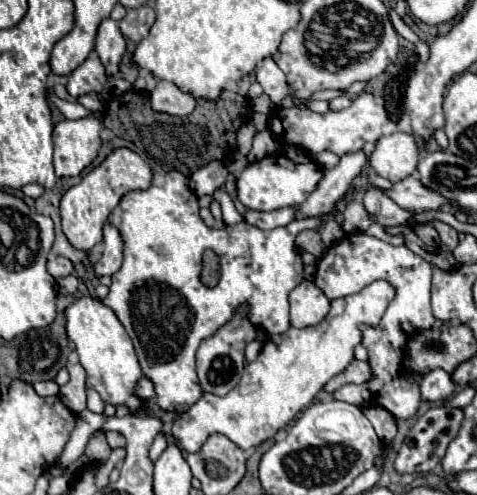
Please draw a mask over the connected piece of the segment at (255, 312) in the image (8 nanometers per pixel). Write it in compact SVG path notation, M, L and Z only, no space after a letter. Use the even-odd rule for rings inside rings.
M176 170L166 174L166 186L162 188L150 186L144 192L128 192L114 208L110 222L120 230L124 240L124 264L112 276L110 294L102 302L116 312L126 328L136 348L142 374L154 384L156 404L162 410L188 410L202 396L196 376L196 350L204 338L210 338L220 326L230 322L242 306L248 306L250 322L268 336L282 334L290 328L288 294L304 280L304 264L296 260L296 236L304 230L320 230L320 218L304 216L274 230L258 230L248 222L208 228L198 216L198 200L188 188L186 176ZM208 248L220 256L222 264L222 276L214 288L206 288L200 282L200 258Z

